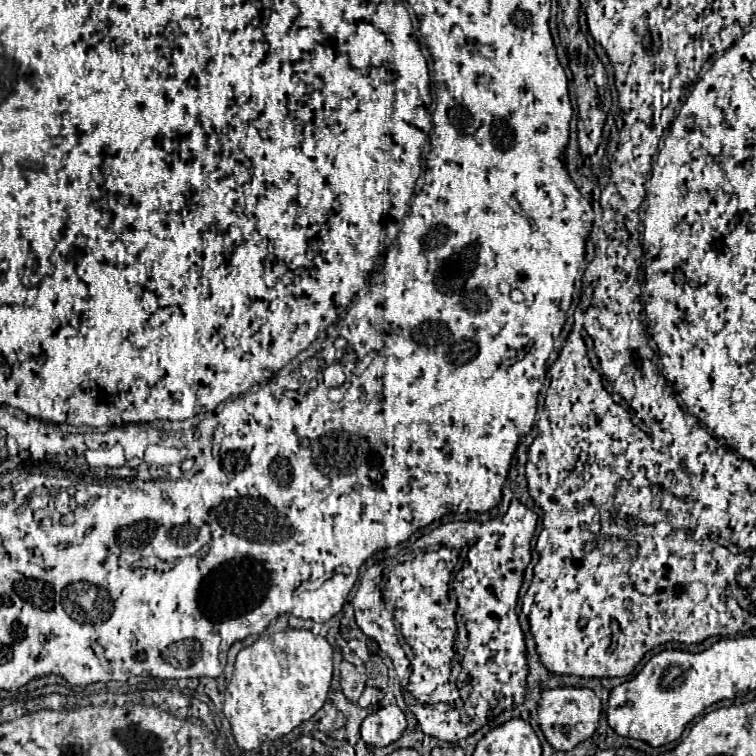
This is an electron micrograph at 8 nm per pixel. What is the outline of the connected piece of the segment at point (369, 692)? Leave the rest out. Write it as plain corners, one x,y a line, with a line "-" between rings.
366,687
366,689
362,691
360,699
358,699
358,705
360,705
360,707
378,705
378,703
382,701
382,697
384,697
384,693
382,693
380,689
376,689
376,687

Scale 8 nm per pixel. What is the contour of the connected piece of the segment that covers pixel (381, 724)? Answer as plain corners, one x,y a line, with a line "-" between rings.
386,705
370,713
360,727
362,739
374,747
386,747
394,743
406,729
406,717
398,705

